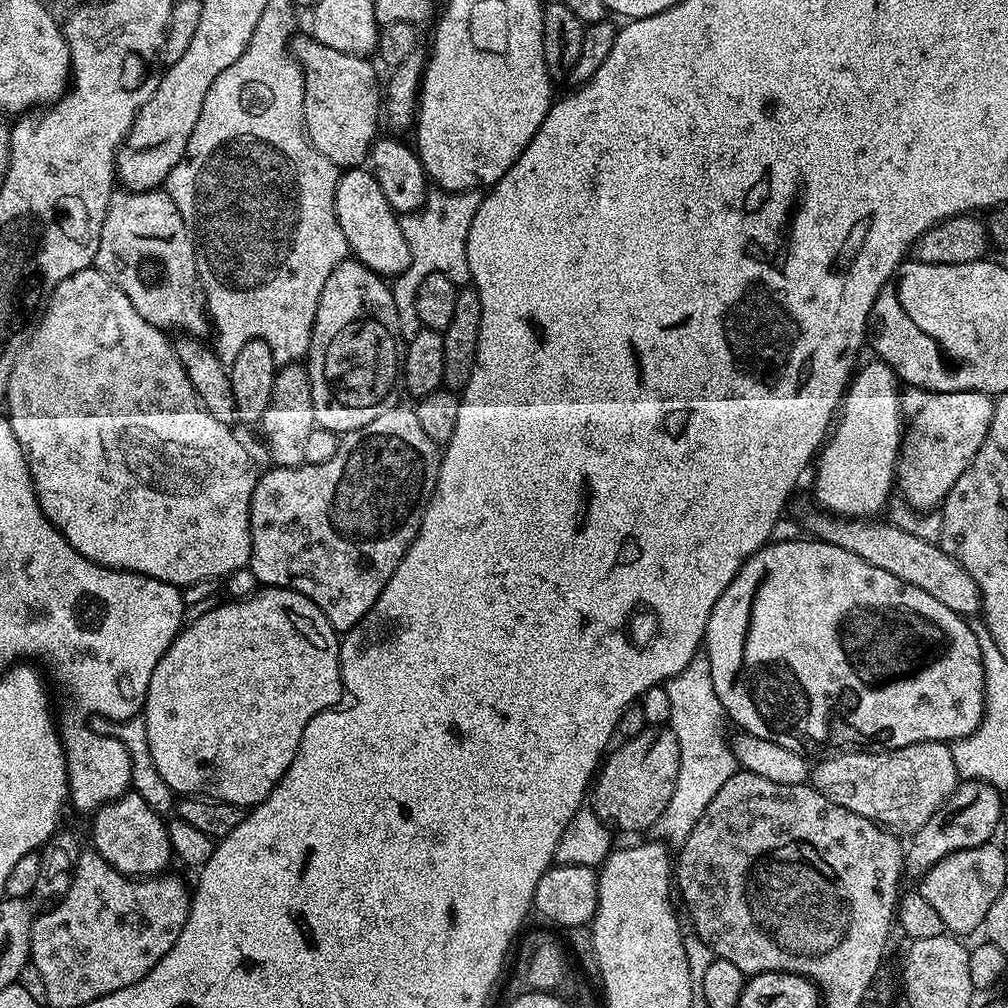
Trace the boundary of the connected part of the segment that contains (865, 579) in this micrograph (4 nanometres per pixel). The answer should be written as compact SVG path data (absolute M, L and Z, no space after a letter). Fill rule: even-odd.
M815 538L807 539L780 541L777 539L775 542L765 544L763 548L759 548L740 567L734 582L730 582L730 586L726 586L726 590L722 590L722 598L718 598L718 602L714 602L712 613L706 622L702 651L710 658L710 678L714 678L714 694L718 694L718 702L722 702L727 719L731 722L733 720L740 727L741 733L766 738L766 742L778 742L778 746L786 746L786 750L794 750L795 752L801 751L800 740L805 740L808 744L820 744L823 740L833 740L837 744L835 747L840 750L856 750L861 746L879 746L881 749L887 750L914 746L918 742L934 742L935 740L951 742L961 740L977 732L980 729L980 723L984 720L984 671L982 670L982 650L978 650L977 629L971 628L968 625L971 623L965 617L959 616L954 610L950 610L950 606L942 606L942 602L938 602L938 598L934 598L934 594L926 594L926 590L918 590L918 586L910 586L910 582L902 582L902 578L894 578L894 574L870 565L869 562L851 553L850 550L843 549L842 546L832 545L828 541Z

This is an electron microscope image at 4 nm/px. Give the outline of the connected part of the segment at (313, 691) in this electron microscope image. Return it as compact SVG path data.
M264 586L251 596L245 596L243 600L231 599L227 603L202 613L193 624L188 622L181 627L166 654L162 654L158 666L154 666L154 674L150 674L150 686L144 699L142 718L146 722L146 734L150 755L154 757L154 766L158 766L158 774L162 774L166 786L170 786L173 793L199 794L209 800L225 800L228 804L237 804L238 807L248 810L261 804L278 786L278 782L294 762L294 754L298 754L298 746L302 742L302 734L310 718L341 703L345 695L344 683L340 681L341 637L330 626L326 614L322 614L322 610L318 610L318 606L310 602L310 598L289 588Z

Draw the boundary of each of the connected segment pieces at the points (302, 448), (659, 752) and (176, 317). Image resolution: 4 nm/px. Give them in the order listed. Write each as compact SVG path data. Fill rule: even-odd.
M303 363L285 364L274 378L274 390L270 394L270 406L261 418L258 428L264 431L268 443L268 456L277 468L297 468L306 458L306 442L318 427L314 418L314 398L310 394L308 369Z
M649 726L642 734L624 740L621 745L621 748L613 747L601 763L590 792L590 800L593 800L591 803L596 815L613 829L644 832L648 828L649 831L656 825L658 818L662 818L662 810L666 810L670 794L674 794L674 782L678 782L678 738L674 738L671 728L667 726Z
M113 191L102 222L94 267L110 278L130 298L134 310L155 328L197 338L207 337L207 332L209 335L208 307L196 273L196 247L167 191Z

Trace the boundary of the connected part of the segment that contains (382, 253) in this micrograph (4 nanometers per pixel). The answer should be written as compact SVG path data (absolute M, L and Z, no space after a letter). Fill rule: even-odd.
M357 166L341 171L336 181L334 210L342 234L346 234L349 253L379 276L395 278L412 263L412 248L404 237L401 217L386 202L382 186L367 167Z

